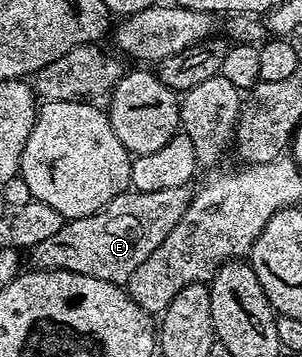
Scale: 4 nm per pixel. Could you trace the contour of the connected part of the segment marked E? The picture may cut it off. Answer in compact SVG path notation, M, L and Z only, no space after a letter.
M186 185L169 187L166 191L129 191L118 195L94 215L65 220L64 226L50 235L50 239L42 239L42 243L32 246L31 264L37 269L61 269L90 275L90 279L102 279L115 285L126 283L130 275L150 259L158 243L174 231L178 219L186 215L193 196L193 190Z

